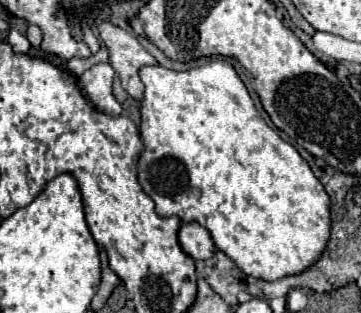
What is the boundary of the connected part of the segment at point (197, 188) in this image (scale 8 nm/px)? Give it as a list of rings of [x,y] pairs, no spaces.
[[[211,60],[203,66],[183,70],[183,72],[153,64],[153,66],[143,66],[139,70],[139,76],[141,76],[141,82],[145,84],[145,92],[143,92],[141,106],[139,106],[139,114],[141,114],[139,130],[141,130],[141,140],[143,140],[143,152],[137,160],[137,180],[143,188],[143,192],[155,202],[155,212],[161,218],[179,216],[181,222],[199,222],[201,226],[205,226],[211,232],[211,238],[213,238],[217,250],[227,254],[247,276],[253,276],[253,278],[279,280],[283,276],[303,272],[303,268],[307,268],[307,264],[313,264],[319,258],[319,252],[323,252],[323,244],[327,244],[327,236],[329,236],[329,228],[331,228],[329,226],[329,196],[327,196],[325,188],[321,186],[321,182],[313,176],[309,164],[295,150],[295,146],[281,140],[281,136],[271,126],[267,126],[267,122],[261,118],[261,114],[255,110],[255,104],[245,88],[245,84],[237,76],[235,68],[225,60]]]

